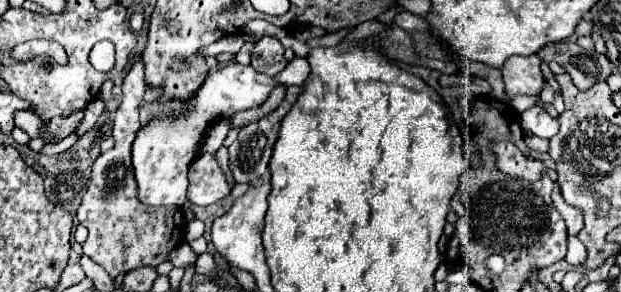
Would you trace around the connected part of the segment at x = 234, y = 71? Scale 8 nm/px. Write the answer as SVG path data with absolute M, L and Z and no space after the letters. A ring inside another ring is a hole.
M306 58L290 60L286 68L272 78L256 72L250 64L240 64L236 60L230 60L228 64L222 64L220 68L212 70L190 100L180 100L180 104L184 106L180 112L172 116L152 118L138 132L132 144L132 166L140 200L148 206L162 204L182 206L188 188L188 168L202 154L202 142L212 122L260 106L264 100L268 100L270 92L276 86L302 86L308 74L310 66Z

